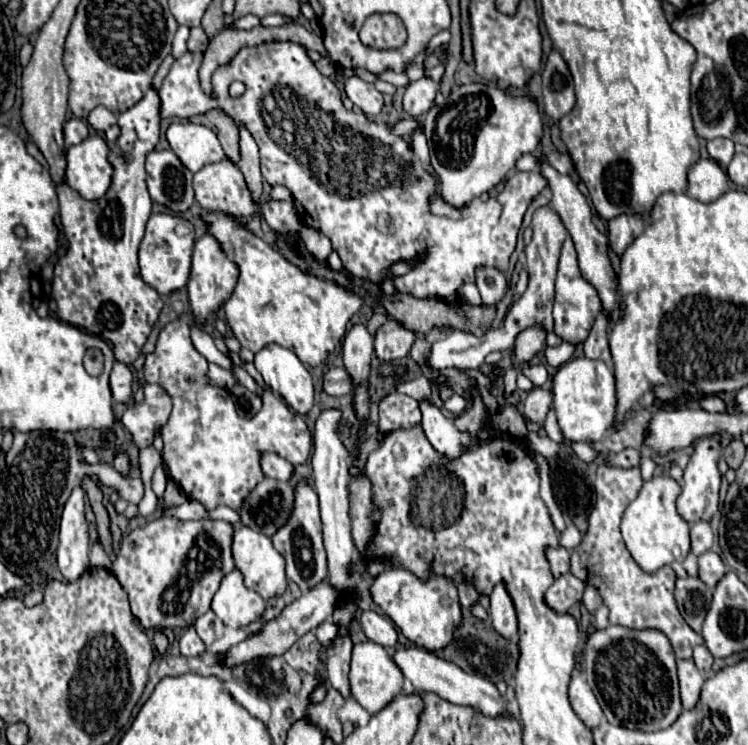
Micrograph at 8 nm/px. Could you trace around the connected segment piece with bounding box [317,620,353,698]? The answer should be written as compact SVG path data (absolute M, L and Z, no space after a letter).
M325 620L319 624L317 628L317 638L325 648L325 656L327 656L327 678L331 682L333 688L337 688L343 698L349 698L349 680L347 680L347 672L349 672L349 660L351 660L351 636L349 634L341 634L339 626L331 620Z

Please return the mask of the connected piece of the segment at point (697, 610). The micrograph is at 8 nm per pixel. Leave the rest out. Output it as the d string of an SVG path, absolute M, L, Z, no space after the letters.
M695 576L679 578L675 586L675 600L683 620L699 634L711 602L711 590Z

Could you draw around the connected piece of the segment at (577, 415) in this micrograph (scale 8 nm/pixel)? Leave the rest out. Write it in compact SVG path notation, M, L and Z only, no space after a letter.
M585 356L569 360L565 366L557 370L553 376L553 406L557 414L559 428L563 436L571 442L601 442L609 428L613 426L615 420L615 410L617 410L617 394L615 394L615 376L609 370L609 366L603 360L589 360Z

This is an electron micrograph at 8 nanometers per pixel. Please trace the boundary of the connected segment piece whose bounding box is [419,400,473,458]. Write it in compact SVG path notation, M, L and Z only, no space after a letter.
M421 400L419 410L423 414L421 418L423 432L439 454L447 458L457 458L463 452L463 448L469 448L473 444L471 436L465 432L459 432L451 424L451 420L445 418L443 412L437 406L433 406L429 400Z

